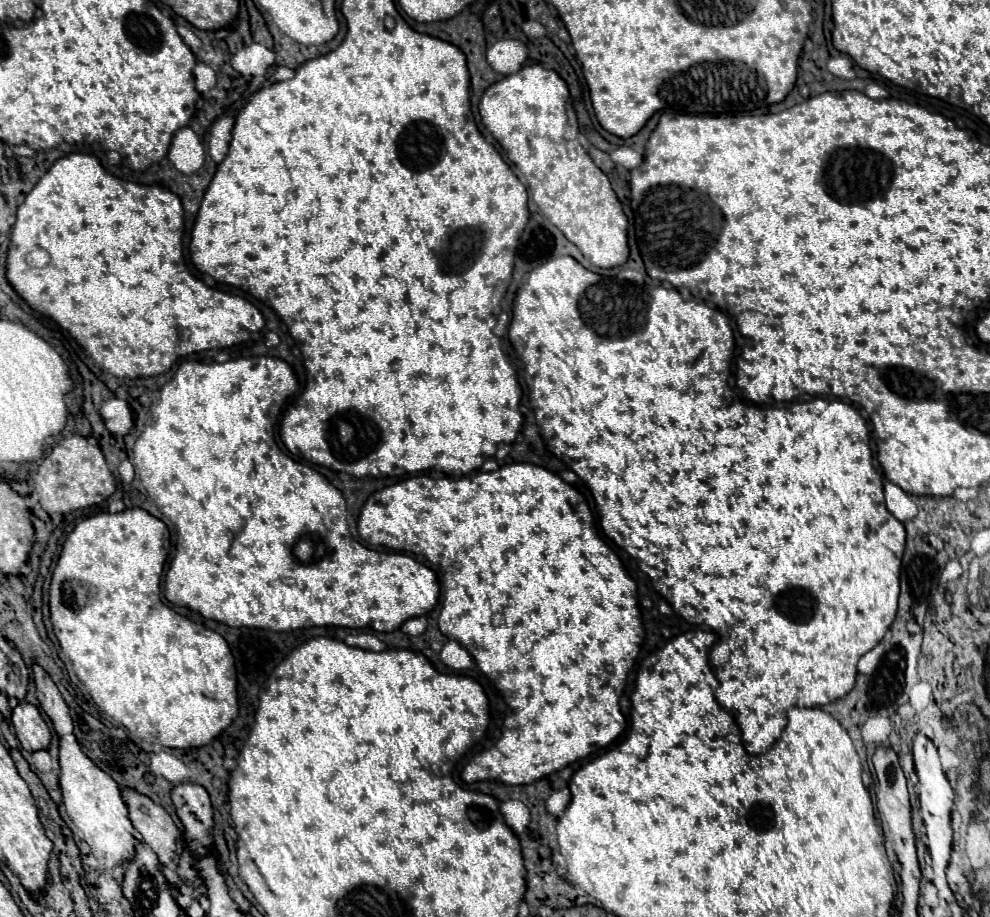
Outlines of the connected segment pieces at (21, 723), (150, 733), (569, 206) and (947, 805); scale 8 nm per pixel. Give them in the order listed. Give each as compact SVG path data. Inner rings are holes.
M18 704L12 712L12 724L16 730L16 736L22 744L24 750L36 752L36 750L46 750L50 744L50 728L42 720L40 712L32 704Z
M130 508L122 510L116 514L96 514L86 520L76 524L76 528L70 532L66 538L58 564L52 574L52 592L48 598L50 606L50 620L52 620L52 630L60 642L62 652L72 660L72 668L78 676L78 680L88 688L88 692L94 700L94 704L100 708L102 716L113 724L124 726L130 733L129 738L146 752L159 752L168 749L194 749L210 744L216 736L226 729L228 724L236 718L238 714L238 700L236 700L236 670L234 670L234 658L232 652L226 644L226 640L214 632L208 630L202 624L196 624L188 620L186 616L180 616L172 608L168 608L160 600L160 576L164 570L166 556L170 552L170 532L166 524L154 516L150 516L146 510L140 508Z
M528 64L520 72L514 72L498 82L494 82L480 98L478 112L486 130L498 140L498 144L506 150L512 170L526 186L529 199L536 202L540 212L564 232L564 236L578 246L586 260L590 260L598 268L614 268L628 260L628 236L626 226L628 220L622 212L622 204L618 202L606 174L592 162L588 152L576 142L578 136L578 120L572 108L570 92L566 82L552 70L544 70L540 64Z
M916 734L914 744L912 744L912 756L914 756L914 770L918 776L918 800L920 800L920 812L922 820L926 824L926 836L928 836L928 850L932 852L932 868L934 868L934 880L942 888L942 892L948 892L948 884L944 880L944 870L948 866L948 858L952 852L952 830L950 830L950 810L954 804L954 794L952 788L940 768L940 758L936 752L936 746L924 736Z

